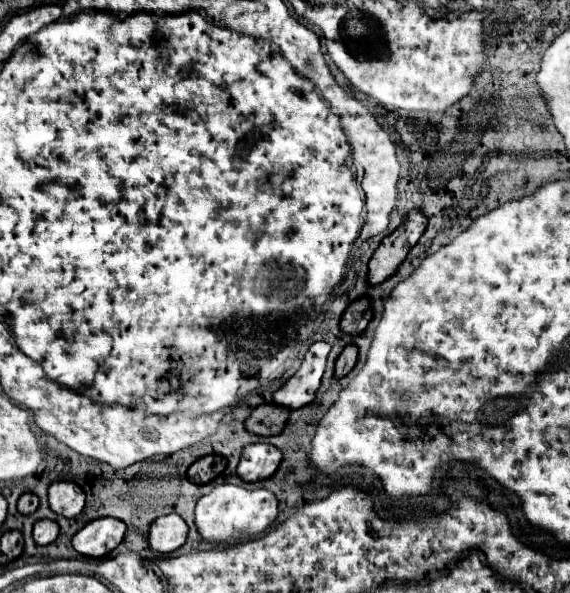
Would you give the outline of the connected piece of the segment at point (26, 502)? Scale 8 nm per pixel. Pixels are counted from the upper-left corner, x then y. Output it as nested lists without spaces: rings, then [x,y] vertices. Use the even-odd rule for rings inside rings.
[[[26,492],[26,494],[20,496],[20,500],[18,500],[18,510],[20,510],[22,514],[32,514],[36,508],[38,508],[38,496],[36,496],[36,494]]]

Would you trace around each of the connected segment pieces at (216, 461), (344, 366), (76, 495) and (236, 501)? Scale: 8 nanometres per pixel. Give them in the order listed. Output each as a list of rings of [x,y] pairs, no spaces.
[[[210,454],[210,456],[196,460],[188,468],[188,478],[194,484],[208,484],[216,476],[220,476],[224,472],[224,468],[226,468],[226,458],[220,456],[220,454]]]
[[[348,344],[348,346],[344,348],[344,352],[342,352],[342,354],[338,356],[338,360],[336,360],[336,370],[334,370],[334,374],[336,374],[338,378],[346,376],[346,374],[354,368],[356,358],[358,358],[358,348],[356,348],[354,344]]]
[[[54,482],[48,490],[50,506],[56,514],[74,518],[84,508],[84,490],[74,482]]]
[[[220,484],[196,504],[196,528],[204,540],[212,544],[236,542],[236,536],[252,536],[264,532],[278,514],[278,500],[270,490],[246,490],[234,484]]]

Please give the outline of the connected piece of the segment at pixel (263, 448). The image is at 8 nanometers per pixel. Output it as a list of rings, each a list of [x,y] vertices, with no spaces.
[[[248,444],[242,450],[238,464],[238,476],[244,482],[256,482],[270,478],[282,462],[282,452],[272,444]]]

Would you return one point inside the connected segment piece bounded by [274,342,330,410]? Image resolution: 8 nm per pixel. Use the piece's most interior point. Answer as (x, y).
(300, 390)

